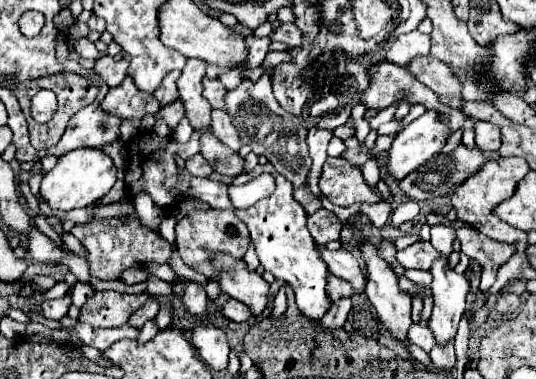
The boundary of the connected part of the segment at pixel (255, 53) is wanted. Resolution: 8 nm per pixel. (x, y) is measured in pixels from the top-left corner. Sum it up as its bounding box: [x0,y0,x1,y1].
[247,36,271,68]

